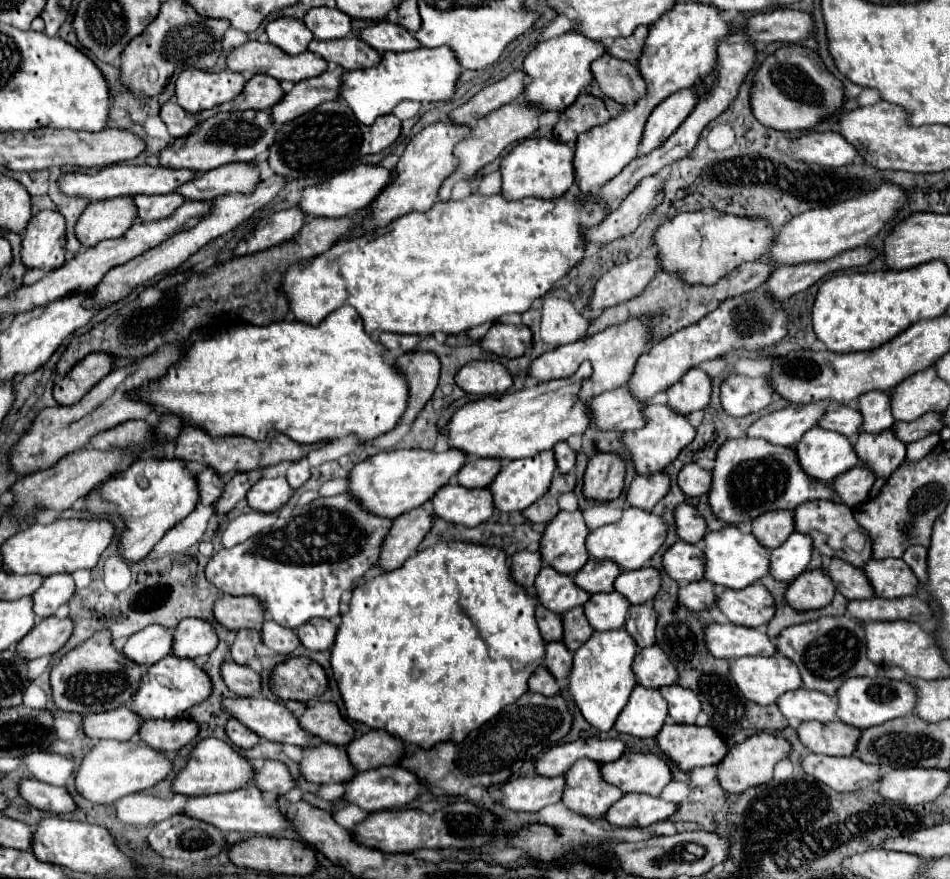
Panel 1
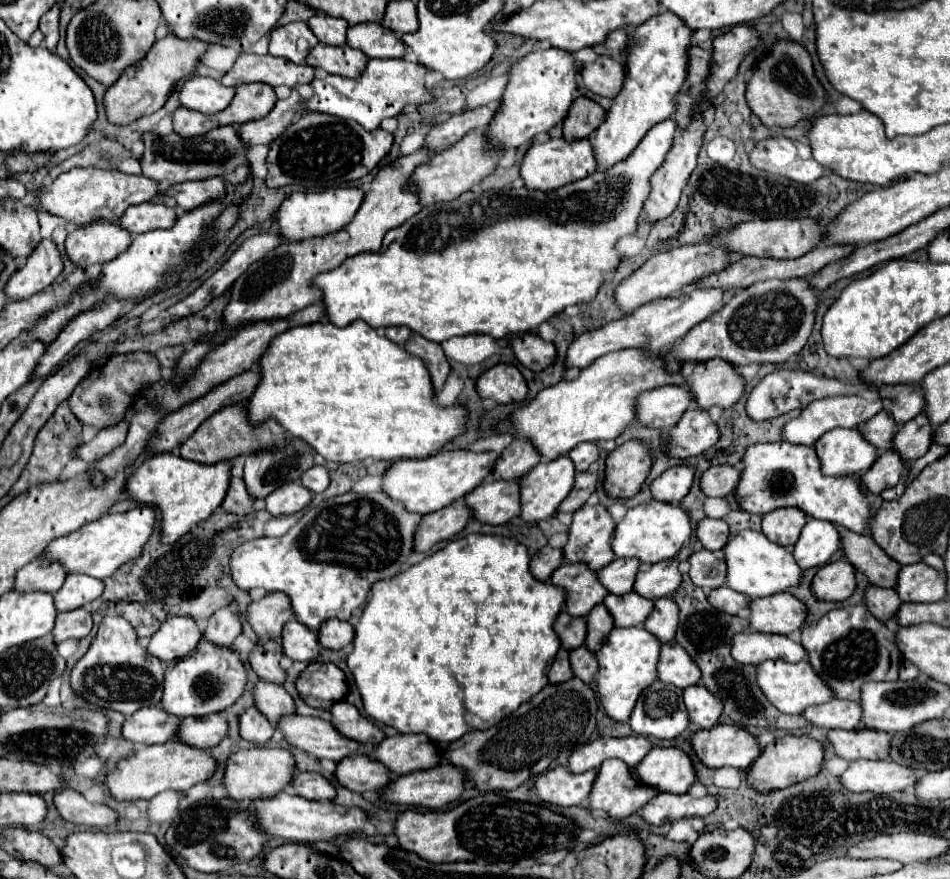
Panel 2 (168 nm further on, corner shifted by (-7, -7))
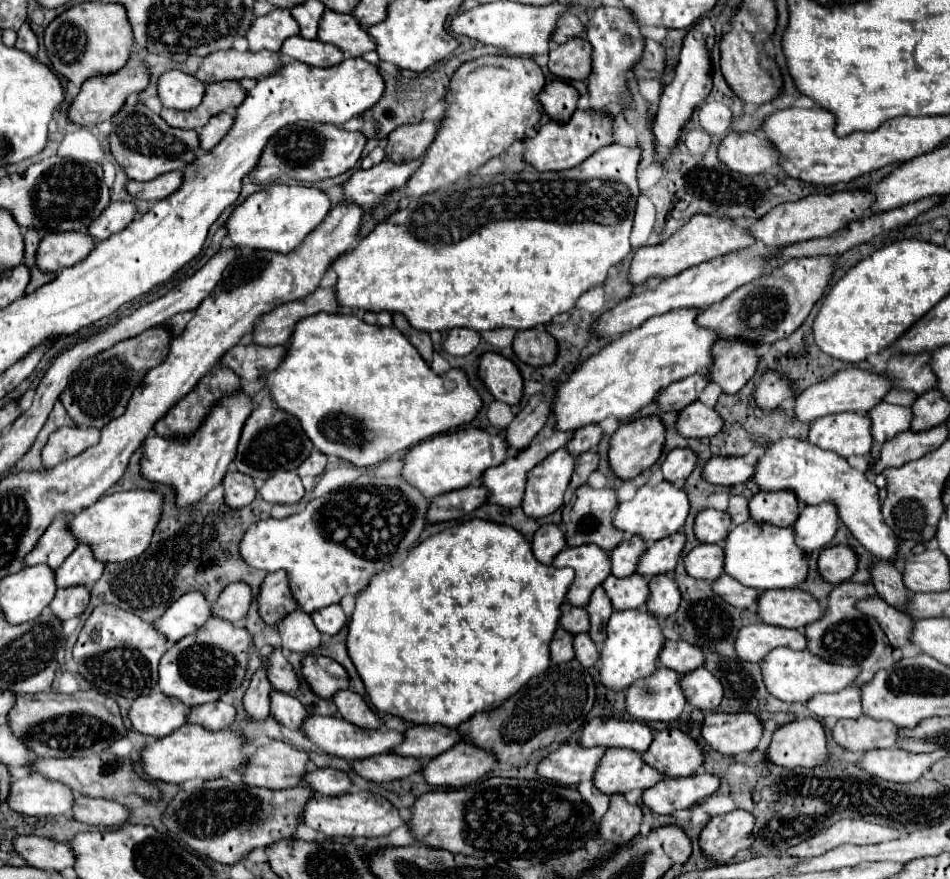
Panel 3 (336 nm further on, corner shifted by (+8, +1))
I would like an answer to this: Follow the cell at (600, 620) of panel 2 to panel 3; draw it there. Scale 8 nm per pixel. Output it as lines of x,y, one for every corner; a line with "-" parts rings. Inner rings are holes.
597,587
589,599
589,603
585,605
585,609
589,611
589,637
601,647
603,641
605,641
605,625
613,613
613,607
611,607
611,601
609,597
605,595
603,587

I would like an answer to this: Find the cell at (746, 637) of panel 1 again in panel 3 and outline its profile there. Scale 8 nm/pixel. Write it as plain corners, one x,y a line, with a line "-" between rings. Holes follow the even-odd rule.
753,623
741,627
735,639
735,651
743,661
759,663
771,649
789,647
789,649
805,649
807,639
797,629
783,629
765,623

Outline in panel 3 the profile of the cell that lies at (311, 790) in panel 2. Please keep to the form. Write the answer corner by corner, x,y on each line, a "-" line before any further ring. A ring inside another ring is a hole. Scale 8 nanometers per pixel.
311,769
305,779
301,779
303,787
309,787
317,795
343,795
351,789
351,781
343,771
337,769

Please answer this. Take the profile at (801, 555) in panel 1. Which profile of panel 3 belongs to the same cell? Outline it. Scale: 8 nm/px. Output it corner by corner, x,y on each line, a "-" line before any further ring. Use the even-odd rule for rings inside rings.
831,503
803,507
793,525
797,547
801,547
803,553
827,547
837,531
837,525
837,511

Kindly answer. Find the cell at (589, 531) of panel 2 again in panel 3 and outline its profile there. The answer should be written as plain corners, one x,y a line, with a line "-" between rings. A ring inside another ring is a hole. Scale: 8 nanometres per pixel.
587,485
579,487
571,501
567,505
563,505
563,533
565,533
565,541
567,547
579,547
579,545
597,545
603,551
611,551
613,547
619,545
619,541
623,539
621,531
615,531
611,525
611,519
615,515
615,507
617,507
617,497
615,491
605,487
605,489
591,489

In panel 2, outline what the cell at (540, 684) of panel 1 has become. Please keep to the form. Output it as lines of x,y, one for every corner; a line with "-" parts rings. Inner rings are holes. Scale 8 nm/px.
560,649
550,671
548,671
548,679
550,683
564,683
568,679
572,679
574,673
572,673
572,667
570,667
570,659
568,659
568,651
566,649

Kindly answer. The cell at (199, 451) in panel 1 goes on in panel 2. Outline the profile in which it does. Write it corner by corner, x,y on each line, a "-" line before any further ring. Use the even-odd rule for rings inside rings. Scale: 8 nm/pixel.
228,405
222,411
216,411
212,417
208,417
182,445
180,455
184,459
196,461
196,463
218,463
224,459
234,459
244,453
256,453
264,447
284,445
286,443
286,431
276,423
276,419
268,419
260,425
252,425
248,419
248,413
244,405

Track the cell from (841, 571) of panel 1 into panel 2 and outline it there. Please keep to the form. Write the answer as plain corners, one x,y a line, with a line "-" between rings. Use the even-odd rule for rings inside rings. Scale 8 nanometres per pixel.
872,585
872,587
866,589
864,603
868,605
870,613
878,621
882,621
884,625
894,627
892,621
894,621
894,617
898,613
898,607
902,605
902,601
900,601
900,597
898,597
898,593
894,589
880,589
880,587

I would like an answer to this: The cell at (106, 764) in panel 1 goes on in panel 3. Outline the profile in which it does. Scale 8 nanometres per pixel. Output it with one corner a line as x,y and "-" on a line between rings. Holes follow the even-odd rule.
181,725
173,733
151,739
141,749
141,767
145,775
153,781
165,781
165,783
185,783
193,779
211,779
217,777
221,771
227,769
239,769
241,763
245,763
243,749
243,735
237,735
229,729
223,731
207,731
201,725

